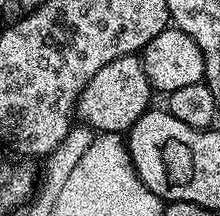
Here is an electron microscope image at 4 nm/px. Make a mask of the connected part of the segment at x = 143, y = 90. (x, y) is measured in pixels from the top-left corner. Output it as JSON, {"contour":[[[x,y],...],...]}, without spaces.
{"contour":[[[139,55],[123,56],[122,58],[114,58],[114,62],[106,62],[106,66],[102,66],[102,70],[98,70],[98,74],[94,74],[94,78],[90,78],[90,82],[86,82],[86,86],[80,92],[80,97],[76,103],[75,115],[84,124],[89,124],[92,128],[97,128],[100,134],[124,134],[128,129],[134,126],[134,122],[138,122],[138,118],[142,118],[142,114],[149,111],[148,104],[154,97],[154,89],[152,83],[146,78],[146,70],[144,69],[143,59]]]}

